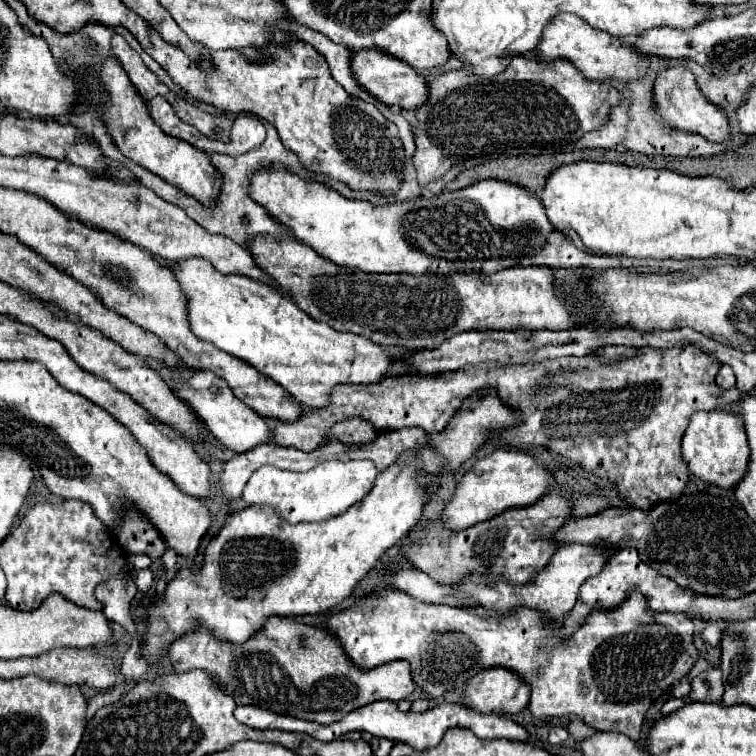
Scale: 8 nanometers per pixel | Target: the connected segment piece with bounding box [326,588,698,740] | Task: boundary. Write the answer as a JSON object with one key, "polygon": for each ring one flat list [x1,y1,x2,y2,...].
{"polygon":[[388,590,376,606,370,602,358,602,346,610,332,614,326,620,326,630,342,642,342,650,348,660,364,670,376,668,392,660,408,660,412,680,422,684,422,690,430,698,440,698,448,690,464,684,474,674,486,666,506,666,518,672,530,686,530,712,536,718,544,716,578,716,584,724,594,730,612,730,622,732,632,740,640,738,644,714,650,704,660,698,672,684,686,676,698,658,694,648,694,622,684,614,654,612,650,622,650,608,646,598,640,592,622,602,614,610,592,612,588,620,566,640,554,640,560,626,544,624,540,612,532,608,518,608,514,614,500,618,480,618,464,608,454,608,448,604,426,604,400,590]]}

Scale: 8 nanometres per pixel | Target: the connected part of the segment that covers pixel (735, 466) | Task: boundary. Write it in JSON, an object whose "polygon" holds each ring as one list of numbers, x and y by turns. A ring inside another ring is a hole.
{"polygon":[[728,410,692,414,682,440,682,454,694,476,720,488,734,488,748,472,750,448,744,430,744,420,740,418,740,414]]}

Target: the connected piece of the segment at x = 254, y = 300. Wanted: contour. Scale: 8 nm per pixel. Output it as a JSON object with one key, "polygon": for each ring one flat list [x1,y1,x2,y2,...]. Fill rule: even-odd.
{"polygon":[[186,258,184,262,176,262,172,266,174,278,178,280,190,314,190,330,204,342,214,344,216,348,232,354,254,366,266,378,280,384,286,392,290,392,302,406,308,408,324,408,330,404,332,388,338,384,376,384,384,376,388,376,390,366,394,364,394,356,386,352,386,348,368,342,356,334,336,332,330,326,316,322,308,314,304,314,292,298,280,294,280,290,272,284,256,282,248,276,240,274,220,274,206,258]]}

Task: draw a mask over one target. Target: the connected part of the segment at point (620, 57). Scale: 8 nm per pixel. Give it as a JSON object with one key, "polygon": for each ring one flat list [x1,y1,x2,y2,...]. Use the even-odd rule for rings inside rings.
{"polygon":[[560,14,560,18,552,18,552,22,544,26,544,34,536,46,536,58,548,64,556,60,568,60,588,80,608,80,610,76,614,76,620,82,640,78,642,74,646,74,650,64,650,58,636,52,628,42,620,42,620,38,588,26,582,18,576,18,574,14]]}

